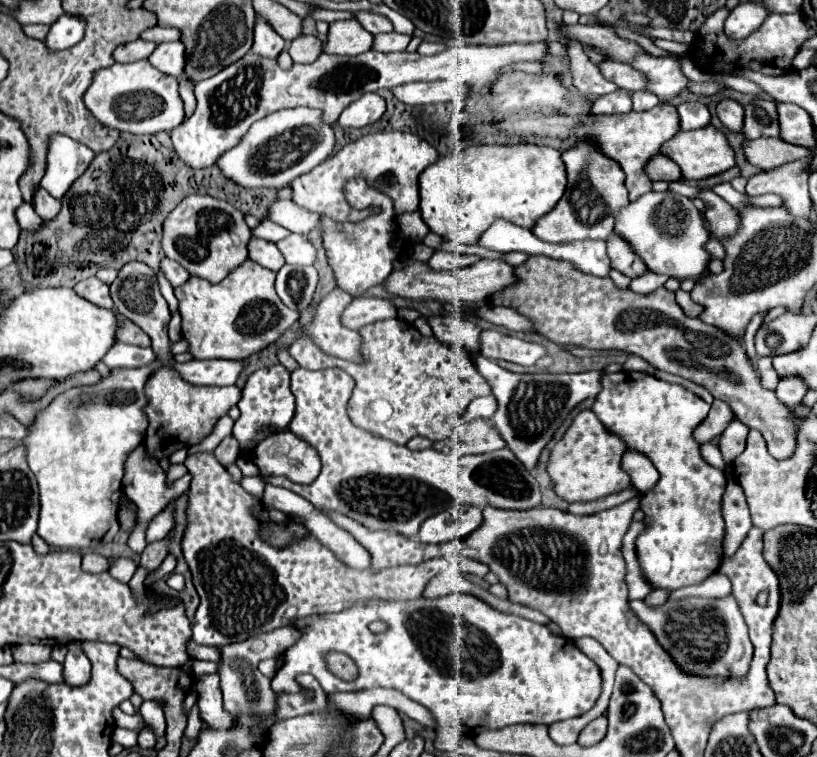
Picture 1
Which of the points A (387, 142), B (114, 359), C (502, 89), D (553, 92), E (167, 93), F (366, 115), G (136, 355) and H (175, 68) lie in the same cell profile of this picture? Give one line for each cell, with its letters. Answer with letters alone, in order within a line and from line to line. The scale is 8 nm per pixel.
A
B G
C D
E
F
H

